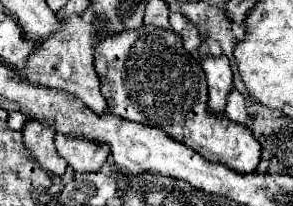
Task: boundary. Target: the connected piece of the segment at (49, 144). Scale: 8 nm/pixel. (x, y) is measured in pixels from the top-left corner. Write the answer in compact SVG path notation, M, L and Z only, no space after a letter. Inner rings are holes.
M27 121L27 125L23 127L23 143L25 143L33 163L37 163L43 171L47 171L55 177L63 177L67 163L55 149L55 131L53 129L39 125L39 121Z

